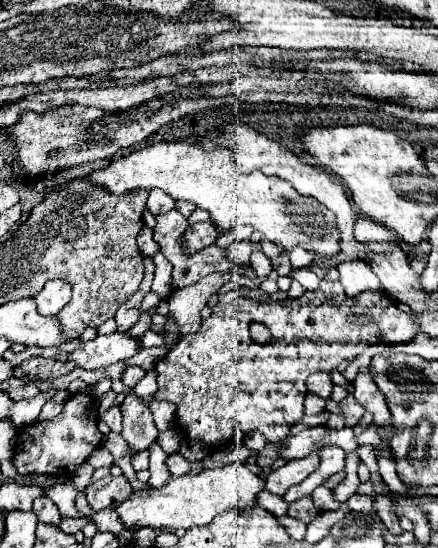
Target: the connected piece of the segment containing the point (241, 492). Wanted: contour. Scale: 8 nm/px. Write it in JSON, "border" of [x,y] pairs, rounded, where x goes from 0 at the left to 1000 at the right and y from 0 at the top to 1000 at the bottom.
{"border":[[[525,845],[525,849],[511,849],[511,852],[498,852],[498,856],[466,856],[461,863],[452,867],[416,867],[416,870],[397,870],[388,874],[374,889],[365,892],[347,892],[342,903],[324,907],[315,900],[301,900],[301,907],[292,914],[283,914],[265,932],[279,947],[279,954],[288,958],[288,965],[306,962],[306,958],[320,958],[320,962],[379,962],[379,965],[434,965],[443,958],[452,962],[466,962],[466,958],[479,958],[484,947],[521,929],[553,929],[553,925],[580,925],[584,922],[584,907],[589,900],[603,892],[607,878],[566,859],[557,845]]]}

